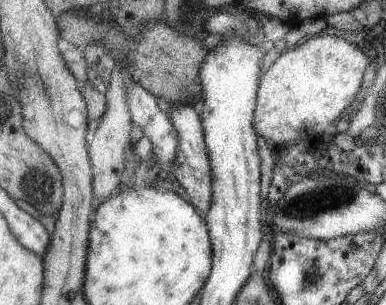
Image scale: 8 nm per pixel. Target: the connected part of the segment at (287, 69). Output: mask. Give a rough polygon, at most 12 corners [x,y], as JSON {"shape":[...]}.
{"shape":[[314,35],[263,74],[255,112],[277,144],[322,135],[370,58]]}

